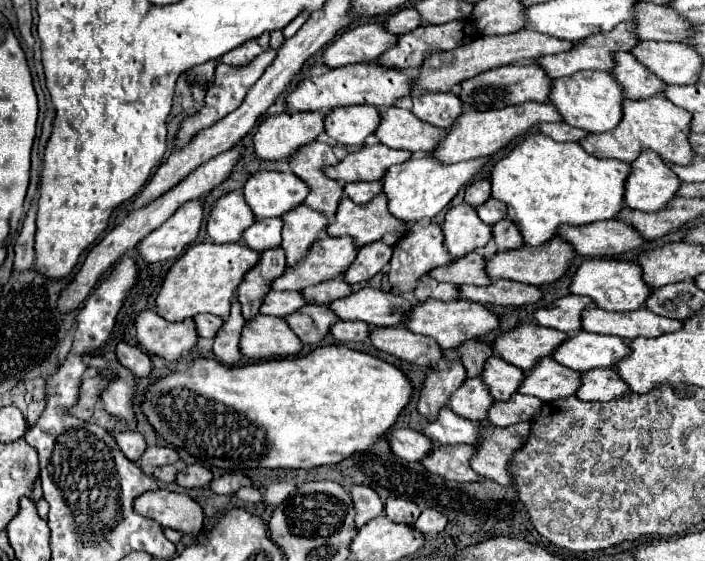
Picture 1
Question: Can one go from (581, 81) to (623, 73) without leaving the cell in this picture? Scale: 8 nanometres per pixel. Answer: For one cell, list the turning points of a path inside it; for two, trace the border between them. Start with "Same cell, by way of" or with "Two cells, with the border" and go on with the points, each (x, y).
Two cells, with the border (608, 71), (608, 74), (613, 76), (614, 80), (622, 87), (625, 99)

